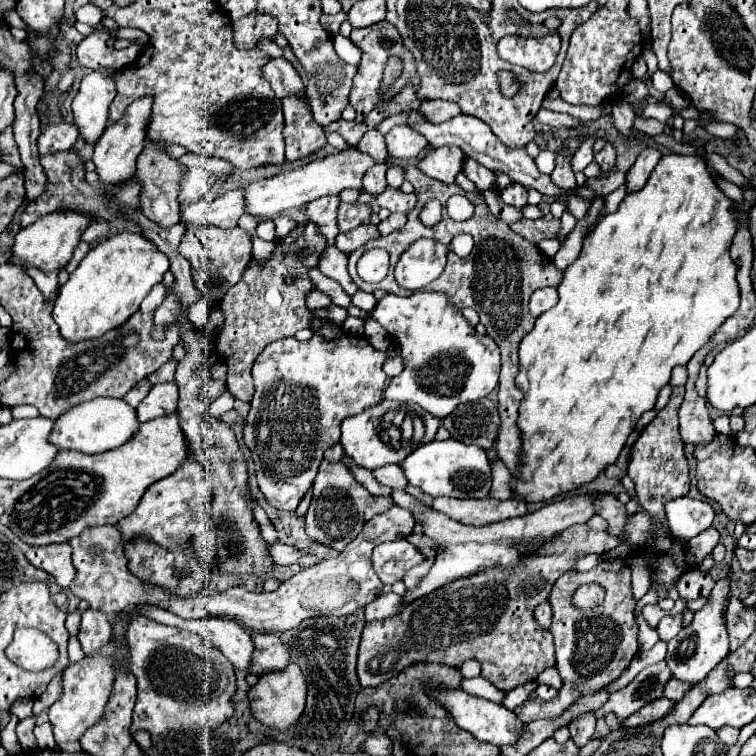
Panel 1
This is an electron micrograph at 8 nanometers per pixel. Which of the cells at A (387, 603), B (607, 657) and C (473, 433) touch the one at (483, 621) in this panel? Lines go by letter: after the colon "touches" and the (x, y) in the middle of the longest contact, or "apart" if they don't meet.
A: touches (384, 618)
B: touches (554, 646)
C: apart

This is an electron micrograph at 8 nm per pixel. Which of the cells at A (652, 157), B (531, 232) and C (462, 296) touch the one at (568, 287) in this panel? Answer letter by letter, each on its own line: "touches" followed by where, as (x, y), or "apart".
A: touches (647, 179)
B: apart
C: touches (521, 397)

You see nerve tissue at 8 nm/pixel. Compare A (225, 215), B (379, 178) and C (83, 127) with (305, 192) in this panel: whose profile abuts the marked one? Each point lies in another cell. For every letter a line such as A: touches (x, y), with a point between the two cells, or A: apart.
A: touches (244, 200)
B: touches (363, 175)
C: apart

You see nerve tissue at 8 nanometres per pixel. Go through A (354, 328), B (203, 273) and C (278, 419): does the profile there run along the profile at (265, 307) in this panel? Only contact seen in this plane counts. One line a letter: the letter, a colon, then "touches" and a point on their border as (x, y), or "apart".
A: apart
B: touches (243, 272)
C: touches (255, 361)

